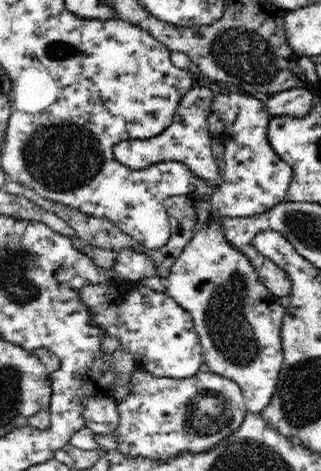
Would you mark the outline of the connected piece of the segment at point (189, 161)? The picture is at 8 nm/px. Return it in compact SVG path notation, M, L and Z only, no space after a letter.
M206 86L192 87L181 98L172 125L159 136L147 140L126 140L114 148L116 161L130 166L132 169L146 169L148 165L156 165L160 162L180 162L188 166L191 172L200 179L208 181L215 189L222 183L218 164L213 157L214 135L208 126L208 117L212 115L214 93Z

